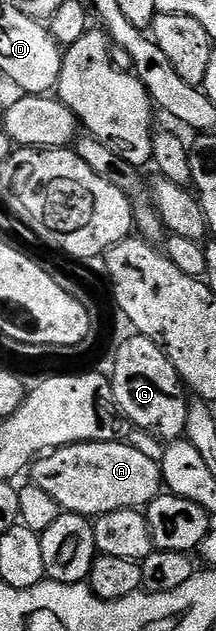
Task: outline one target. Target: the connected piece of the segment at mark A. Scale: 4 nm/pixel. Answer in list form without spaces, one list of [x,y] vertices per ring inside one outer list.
[[[124,440],[58,446],[31,463],[31,474],[31,485],[54,496],[61,511],[85,516],[146,508],[164,486],[160,463],[150,460],[146,452],[138,452],[136,446]]]

